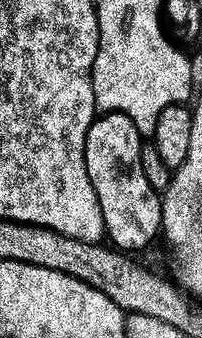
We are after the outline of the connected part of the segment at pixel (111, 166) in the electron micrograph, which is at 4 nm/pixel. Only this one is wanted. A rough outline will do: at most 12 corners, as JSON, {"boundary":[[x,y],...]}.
{"boundary":[[94,117],[87,176],[108,241],[137,252],[161,234],[132,120]]}

